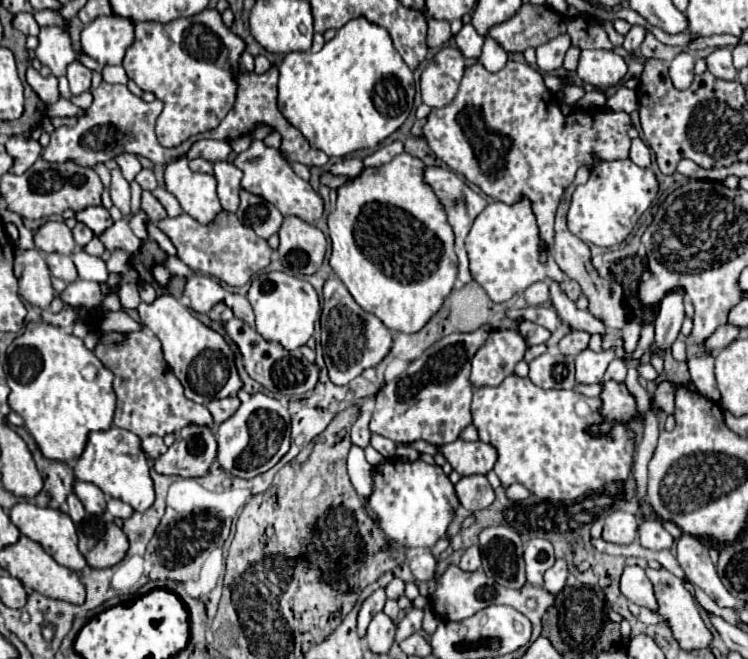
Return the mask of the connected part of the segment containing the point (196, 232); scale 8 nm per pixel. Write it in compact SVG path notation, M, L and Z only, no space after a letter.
M225 210L217 214L211 226L203 226L187 214L181 214L177 218L165 218L157 226L165 232L165 236L177 248L177 258L181 258L193 272L199 272L205 276L211 274L229 286L247 284L253 274L263 270L271 262L273 250L269 248L267 240L259 238L251 228L243 226L235 214Z

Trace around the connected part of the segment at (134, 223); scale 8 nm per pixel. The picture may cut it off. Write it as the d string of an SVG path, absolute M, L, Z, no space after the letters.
M137 212L135 216L133 216L133 220L129 222L129 226L131 226L131 230L133 230L133 234L143 242L143 240L147 240L147 228L145 228L145 220L147 220L147 216L143 214L143 212Z

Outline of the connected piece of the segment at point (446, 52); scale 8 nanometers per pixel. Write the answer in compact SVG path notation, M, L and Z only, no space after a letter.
M441 48L421 74L421 96L431 108L451 104L463 78L465 58L457 48Z

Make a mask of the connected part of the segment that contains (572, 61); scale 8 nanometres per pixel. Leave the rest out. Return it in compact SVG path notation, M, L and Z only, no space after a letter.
M571 46L571 48L567 50L567 54L565 54L565 62L563 62L563 68L565 68L567 72L573 72L573 70L577 68L577 60L579 60L579 48Z

